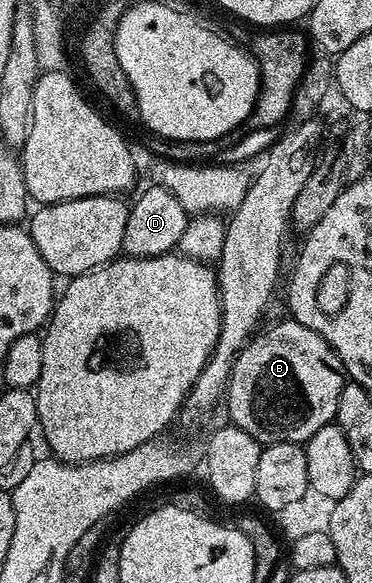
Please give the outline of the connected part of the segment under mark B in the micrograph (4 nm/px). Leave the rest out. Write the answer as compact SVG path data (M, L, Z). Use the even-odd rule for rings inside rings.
M286 317L283 323L274 323L267 331L259 330L235 356L224 387L224 403L226 399L229 422L244 429L244 433L252 433L258 443L305 444L312 433L316 433L316 429L335 422L340 389L347 381L340 357L336 357L328 341L324 341L324 337L320 337L320 333L310 327L300 325L292 317Z

